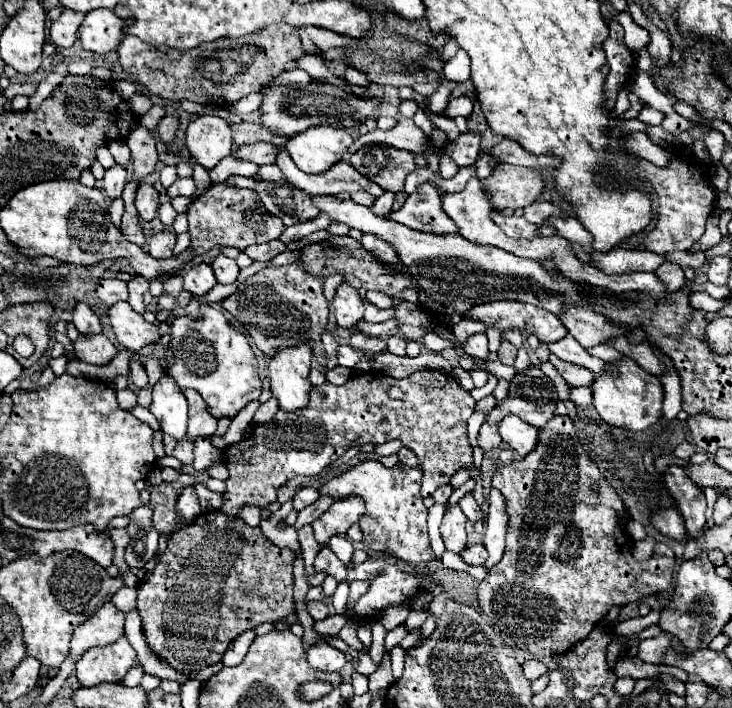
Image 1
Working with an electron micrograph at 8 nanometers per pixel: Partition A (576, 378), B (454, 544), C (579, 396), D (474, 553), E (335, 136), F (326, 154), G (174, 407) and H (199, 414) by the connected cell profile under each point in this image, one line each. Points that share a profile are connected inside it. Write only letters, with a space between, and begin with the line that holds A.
A
B
C
D
E F
G
H

